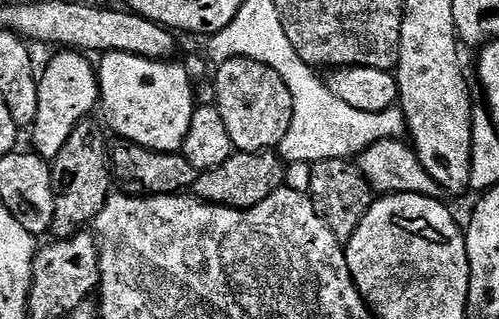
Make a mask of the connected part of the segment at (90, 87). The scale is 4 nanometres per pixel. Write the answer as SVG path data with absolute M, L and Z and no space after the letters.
M61 50L38 79L38 114L31 127L34 153L51 162L66 144L71 132L84 121L100 101L100 81L96 67L78 51Z

